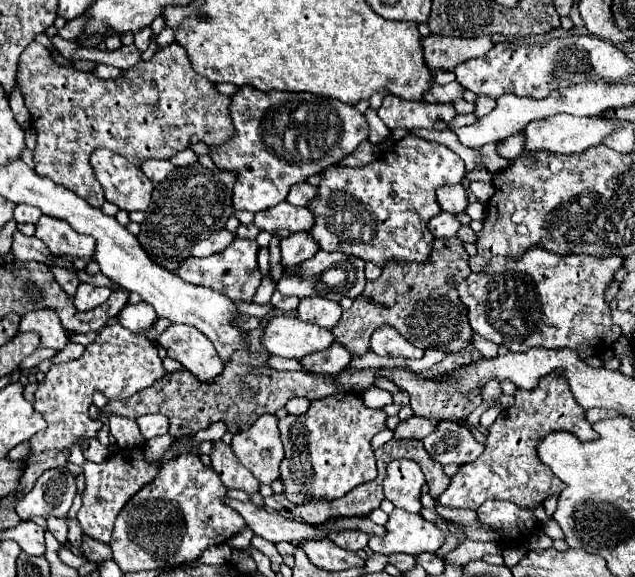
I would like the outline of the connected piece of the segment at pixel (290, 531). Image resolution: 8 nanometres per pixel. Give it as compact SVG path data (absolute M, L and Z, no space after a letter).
M229 497L229 499L225 499L225 503L231 505L235 511L241 513L241 517L243 517L245 523L247 523L247 527L249 527L255 535L259 535L259 537L263 537L263 539L267 539L267 541L271 541L271 543L301 541L301 539L321 539L321 537L329 537L329 533L349 531L349 529L367 531L367 535L385 535L385 527L375 525L369 517L345 517L345 519L331 519L329 523L323 523L323 525L305 525L305 523L297 523L297 521L293 521L293 519L285 519L285 517L281 517L281 515L271 515L271 513L267 513L265 509L255 507L251 501L241 503L241 501L235 501L235 499Z

